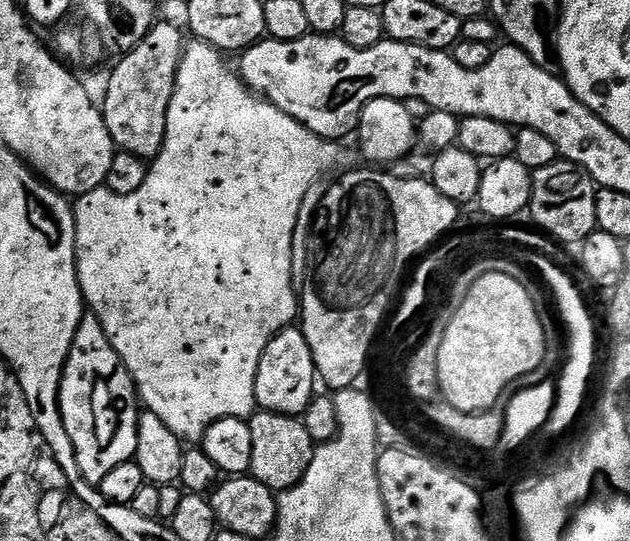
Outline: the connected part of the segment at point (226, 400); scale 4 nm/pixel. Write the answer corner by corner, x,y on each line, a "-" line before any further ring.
197,40
191,41
183,49
182,59
180,60
180,68
176,76
176,88
172,96
172,104
168,108
168,124
166,125
166,139
162,145
162,150
158,157
149,163
144,185
141,186
140,192
132,192
132,196
120,196
109,192
99,196
97,193
81,195
73,203
74,207
74,223
76,224
76,268
78,269
78,283
82,289
83,303
88,307
89,313
95,314
100,320
100,324
104,328
104,336
108,336
108,340
112,344
112,348
116,348
116,356
120,356
120,360
124,364
124,368
128,368
128,372
134,381
134,389
138,391
138,396
141,405
145,407
149,413
160,416
160,420
164,420
164,424
168,424
168,428
177,438
185,440
187,443
197,443
208,432
208,428
212,428
212,424
216,424
216,420
224,420
225,418
244,418
249,419
255,413
256,403
254,401
254,389
256,388
256,368
260,368
260,356
264,356
264,348
268,348
268,344
274,337
287,328
295,325
296,319
300,314
300,298
296,293
296,287
292,280
292,244
294,243
294,233
296,232
296,220
300,216
300,206
304,201
304,196
308,193
308,188
319,185
323,181
322,174
332,169
334,165
342,158
342,150
337,141
327,140
314,134
304,124
300,124
292,116
288,116
288,112
284,112
280,108
276,108
267,99
253,93
249,86
242,81
241,77
233,69
226,67
223,51
216,50
209,46
206,42

